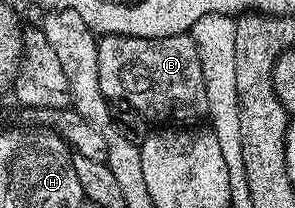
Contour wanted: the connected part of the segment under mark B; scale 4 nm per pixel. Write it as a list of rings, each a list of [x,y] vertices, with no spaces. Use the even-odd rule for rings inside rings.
[[[188,34],[168,38],[136,38],[135,36],[104,36],[98,41],[100,90],[110,102],[123,100],[131,104],[146,120],[159,120],[159,125],[182,126],[185,120],[206,116],[208,93],[204,91],[204,70],[200,70],[200,50]]]

